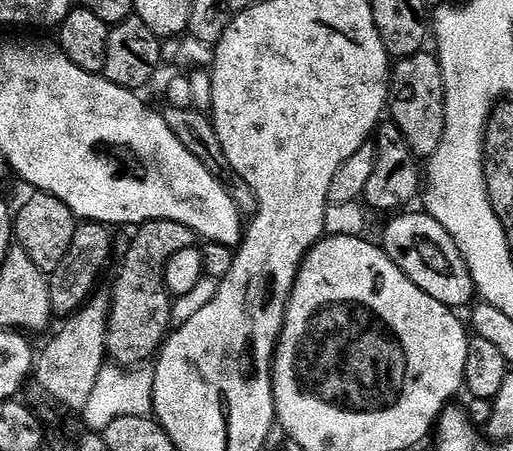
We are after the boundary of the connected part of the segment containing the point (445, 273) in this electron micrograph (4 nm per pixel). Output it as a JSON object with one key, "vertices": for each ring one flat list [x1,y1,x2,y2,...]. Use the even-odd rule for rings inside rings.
{"vertices":[[411,211,392,216,392,221,384,227,383,241,381,240,383,252,408,279,417,283,421,291,425,291,425,295,433,295,437,303,449,306,452,311,459,311,462,305,470,306,477,297,475,284,449,231,445,231,445,227,441,227,441,223,437,223,437,219,433,219,425,211,407,212]]}

